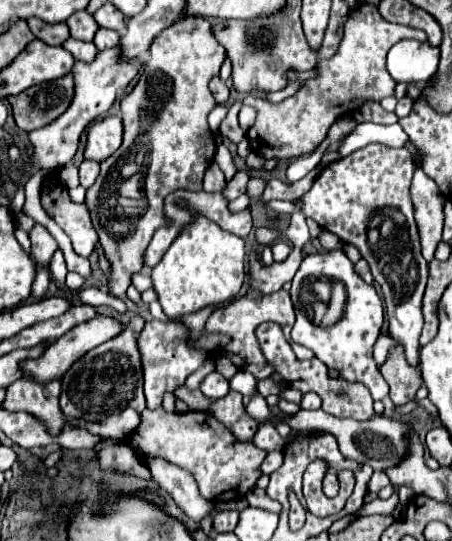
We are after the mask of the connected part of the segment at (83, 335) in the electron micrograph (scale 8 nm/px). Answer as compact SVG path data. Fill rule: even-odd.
M105 315L105 317L95 317L91 321L85 321L83 325L77 325L75 329L67 331L63 337L55 339L55 341L49 341L45 351L37 357L37 359L27 359L27 361L21 361L21 369L23 369L23 375L35 379L35 381L55 381L55 377L63 377L63 373L67 373L67 369L79 359L83 357L83 353L87 353L89 349L93 349L95 345L101 345L103 341L109 341L111 337L115 337L117 333L121 331L121 323L115 321L113 317Z

